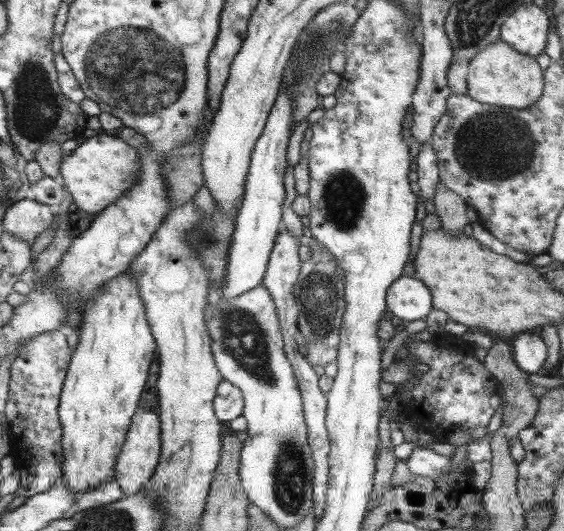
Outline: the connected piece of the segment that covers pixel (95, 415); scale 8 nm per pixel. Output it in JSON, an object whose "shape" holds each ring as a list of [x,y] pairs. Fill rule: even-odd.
{"shape":[[[120,273],[104,284],[104,291],[91,301],[92,307],[81,315],[78,342],[73,350],[73,365],[68,365],[69,377],[60,399],[60,420],[64,429],[63,477],[66,488],[74,493],[85,493],[90,487],[97,487],[104,481],[116,477],[115,461],[122,451],[124,441],[131,427],[132,417],[138,408],[138,401],[147,381],[148,371],[156,345],[141,301],[137,286],[128,273]]]}

